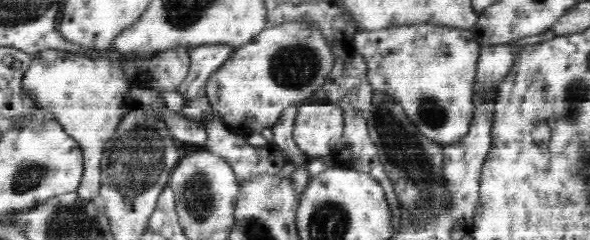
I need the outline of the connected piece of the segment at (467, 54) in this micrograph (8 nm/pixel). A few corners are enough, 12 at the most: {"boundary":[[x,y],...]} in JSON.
{"boundary":[[431,23],[357,31],[373,94],[421,134],[469,131],[482,50]]}

